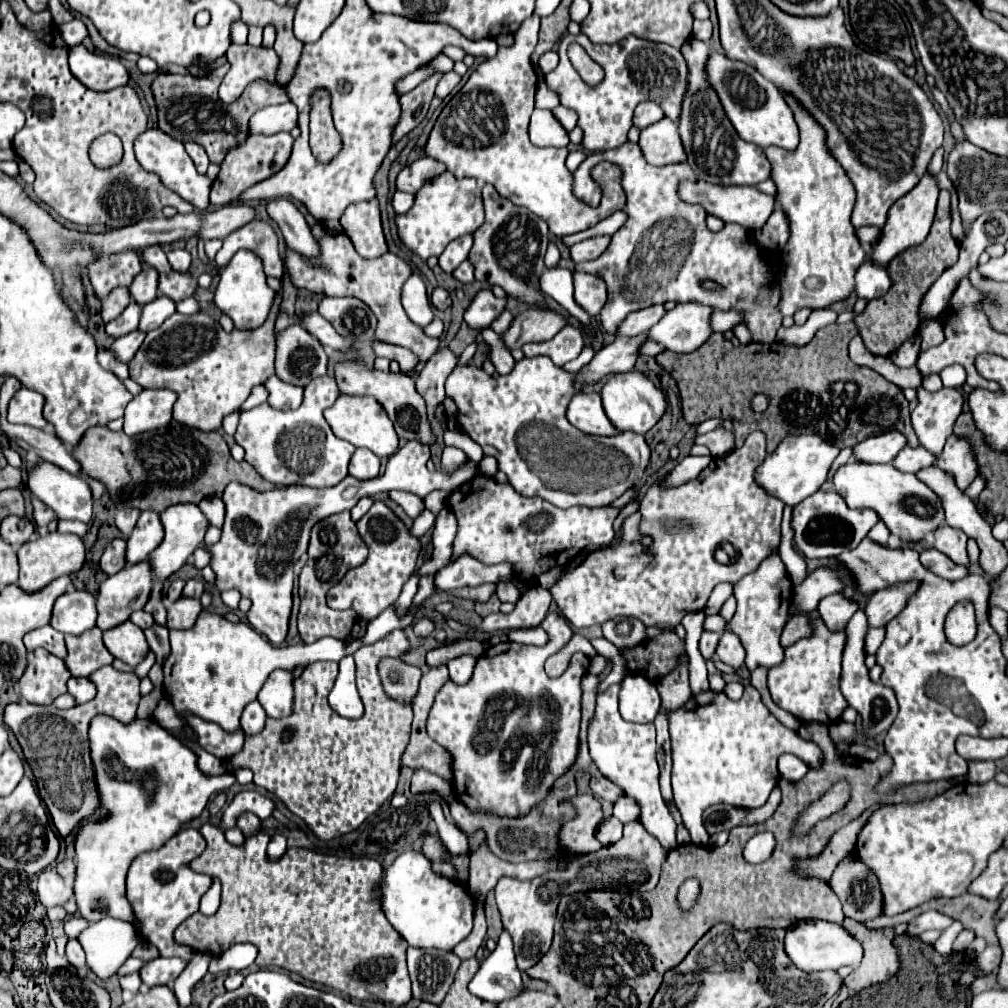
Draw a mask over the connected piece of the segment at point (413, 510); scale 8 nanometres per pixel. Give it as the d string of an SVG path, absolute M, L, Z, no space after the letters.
M390 492L390 498L394 502L398 502L402 506L404 512L410 516L410 518L418 518L420 516L421 510L421 498L415 494L410 494L410 492Z

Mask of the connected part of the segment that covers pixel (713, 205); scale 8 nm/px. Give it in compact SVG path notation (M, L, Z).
M686 182L680 188L680 196L682 200L690 202L690 204L702 204L704 210L712 216L718 216L724 222L738 222L740 226L748 228L748 230L758 230L766 224L766 220L770 218L770 214L774 212L774 198L760 192L758 188L750 186L750 188L722 188L716 184L706 184L706 182Z

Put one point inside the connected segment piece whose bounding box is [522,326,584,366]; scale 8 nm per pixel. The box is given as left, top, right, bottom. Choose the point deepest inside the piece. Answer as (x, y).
(568, 344)

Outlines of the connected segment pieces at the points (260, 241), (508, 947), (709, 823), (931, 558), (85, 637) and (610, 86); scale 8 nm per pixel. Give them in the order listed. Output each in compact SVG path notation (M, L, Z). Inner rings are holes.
M252 220L250 224L234 230L230 236L224 238L224 246L218 250L214 262L218 264L218 268L224 268L230 258L242 248L254 252L262 260L266 276L282 278L284 266L278 252L278 236L268 222Z
M502 932L496 950L480 964L480 970L470 982L470 992L480 1000L498 1004L502 1000L516 998L524 990L520 970L514 962L512 940L508 932Z
M776 786L766 800L764 806L752 810L752 808L734 808L730 804L714 804L704 810L704 826L708 834L716 834L720 830L730 830L738 824L758 824L766 818L770 818L780 804L780 788Z
M926 548L924 552L920 552L920 562L924 568L946 580L960 580L962 576L968 574L968 568L954 564L948 556L938 552L936 548Z
M92 628L80 636L66 636L66 666L72 676L88 676L104 664L112 664L114 656L106 650L102 642L102 632Z
M566 34L558 44L558 54L560 54L560 64L550 74L546 74L544 80L552 90L558 92L562 106L576 110L578 126L584 132L582 146L586 150L600 152L600 150L610 150L624 144L626 134L630 130L632 112L640 102L646 102L646 100L656 102L664 110L664 114L678 124L682 102L688 90L688 74L690 74L688 64L680 54L680 50L668 44L656 44L656 42L648 42L632 36L612 46L606 46L606 44L596 46L596 44L590 44L590 40L586 40L586 36L582 34L578 36ZM572 42L582 44L582 48L586 48L590 58L604 68L606 76L598 86L590 88L588 84L584 84L578 78L578 72L572 68L566 56L566 48Z

